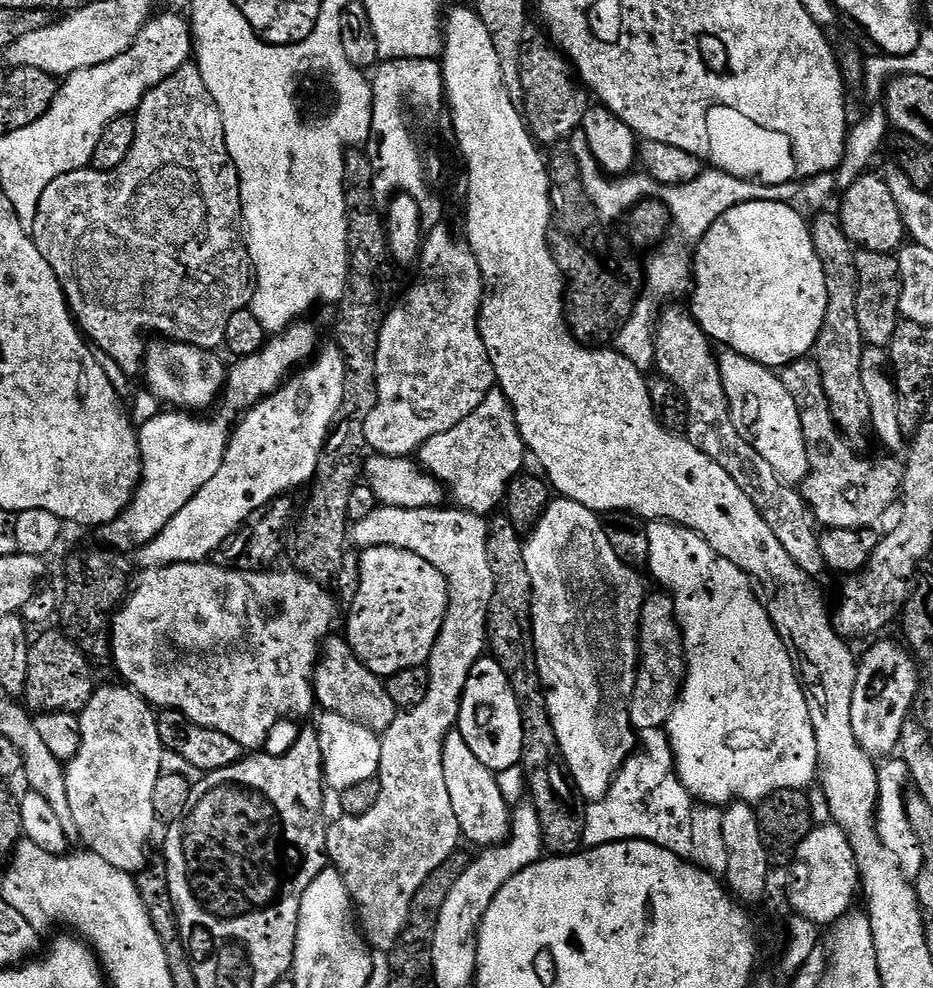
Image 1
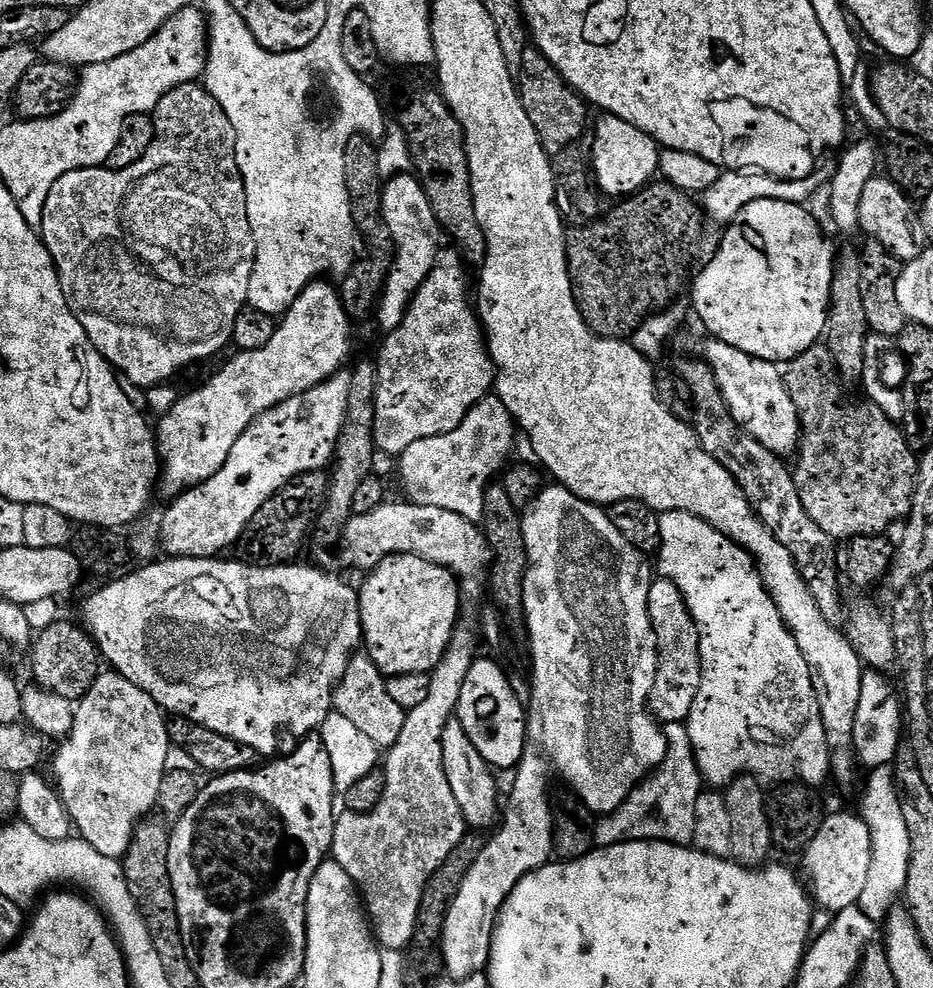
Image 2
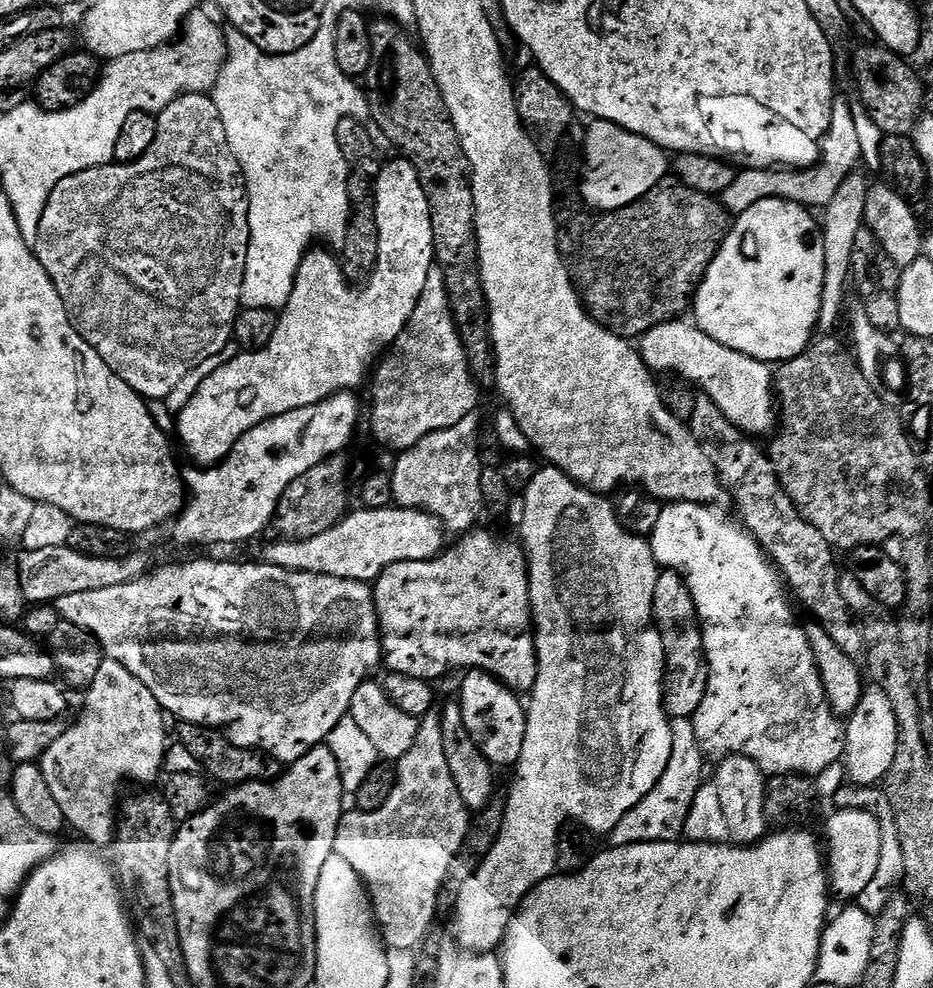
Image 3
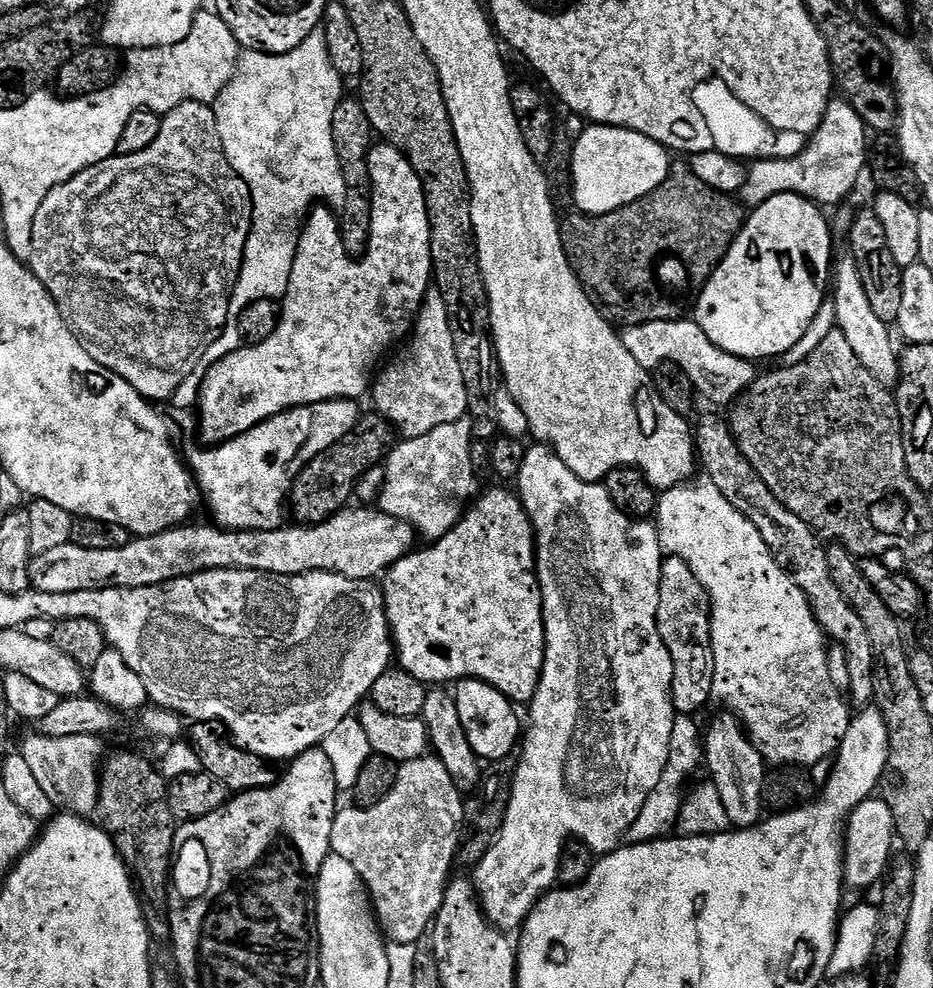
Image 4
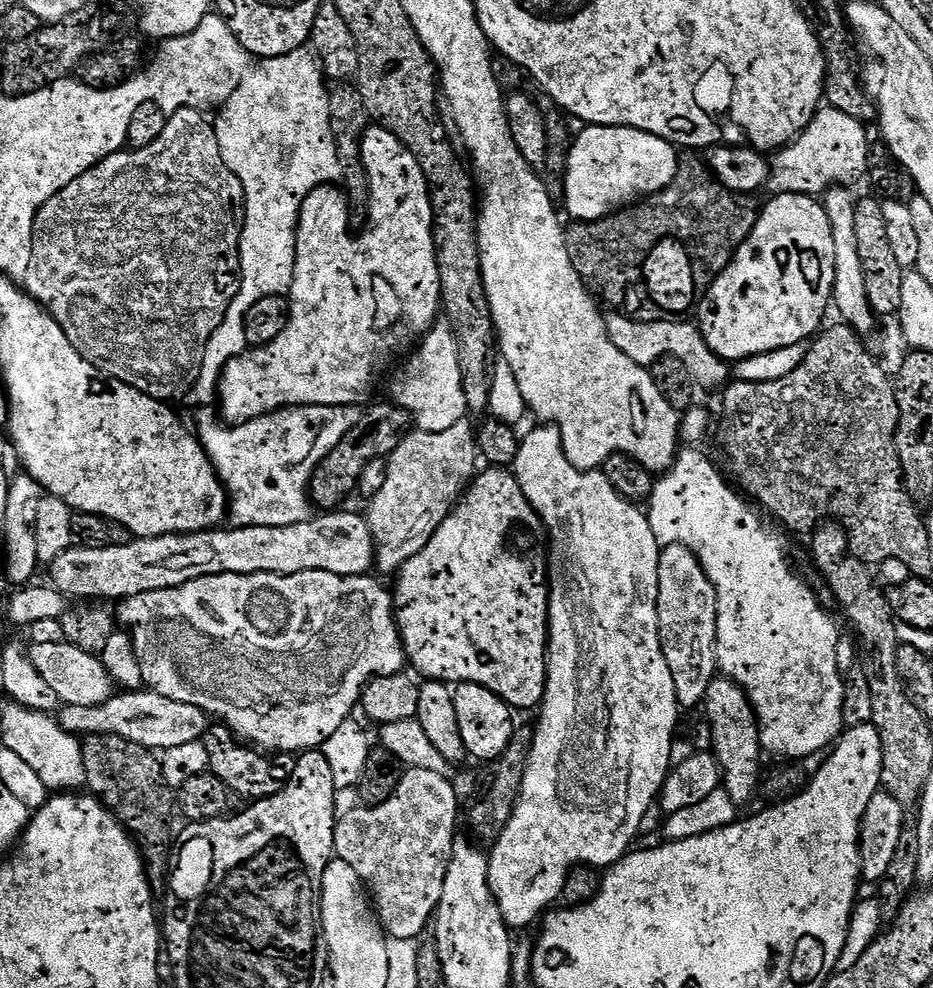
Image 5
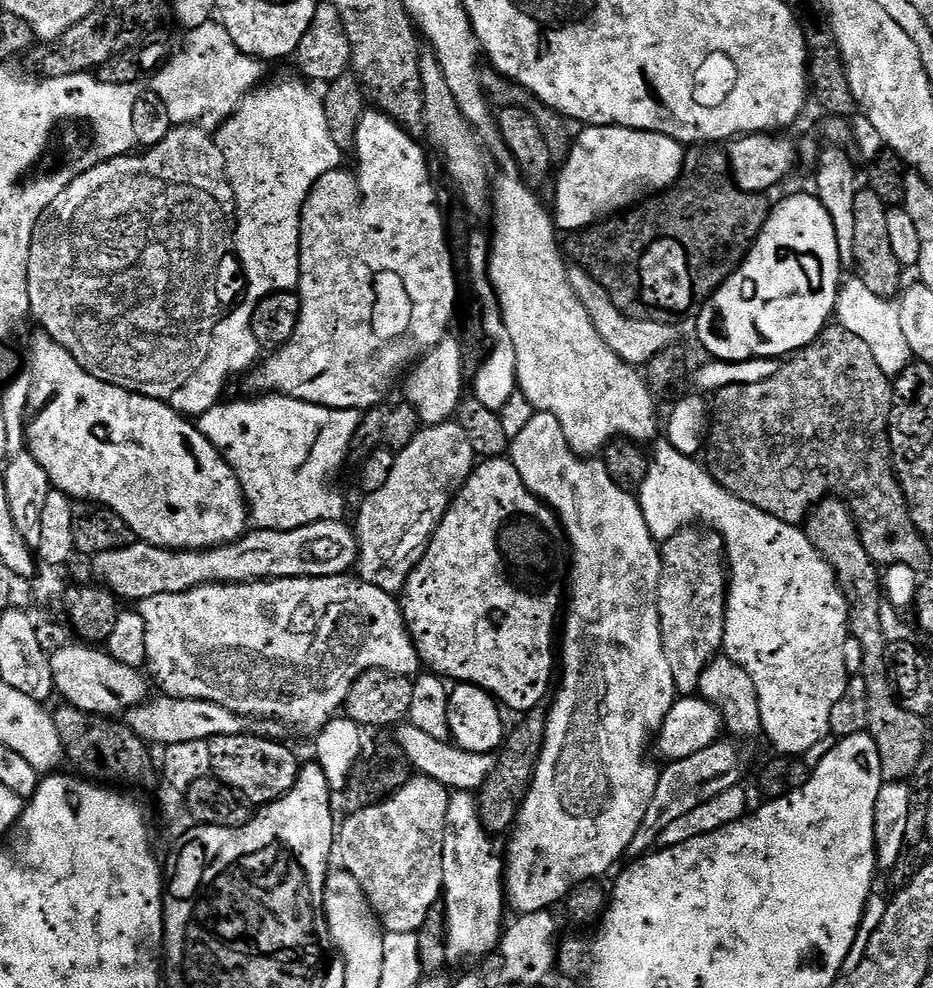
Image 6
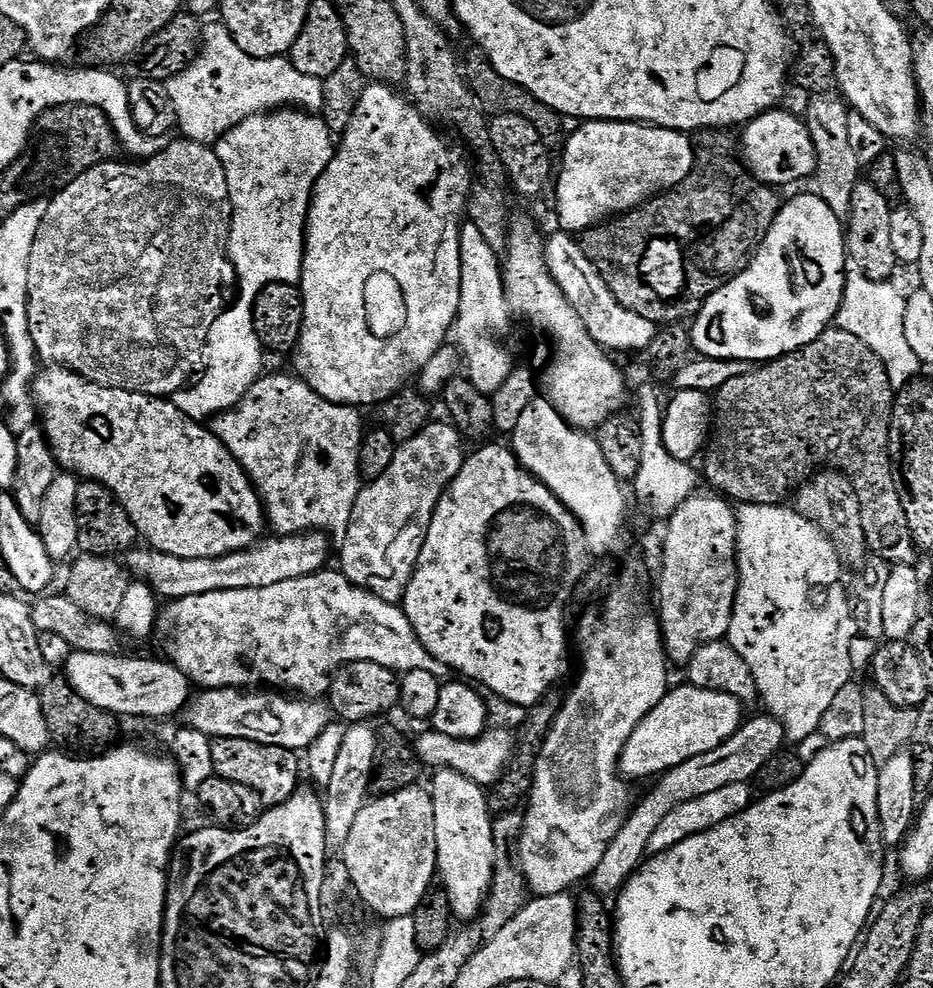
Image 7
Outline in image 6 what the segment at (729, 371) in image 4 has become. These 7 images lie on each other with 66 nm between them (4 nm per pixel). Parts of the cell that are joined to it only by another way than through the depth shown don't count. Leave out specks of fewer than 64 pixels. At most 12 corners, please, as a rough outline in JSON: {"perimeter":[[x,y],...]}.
{"perimeter":[[585,268],[568,277],[606,346],[644,366],[677,327],[626,315]]}

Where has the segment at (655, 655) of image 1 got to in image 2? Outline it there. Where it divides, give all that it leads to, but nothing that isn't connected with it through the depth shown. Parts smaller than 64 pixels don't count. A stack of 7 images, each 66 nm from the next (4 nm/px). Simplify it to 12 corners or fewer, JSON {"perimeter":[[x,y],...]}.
{"perimeter":[[653,579],[646,607],[657,646],[648,711],[688,719],[702,682],[700,635],[682,590]]}

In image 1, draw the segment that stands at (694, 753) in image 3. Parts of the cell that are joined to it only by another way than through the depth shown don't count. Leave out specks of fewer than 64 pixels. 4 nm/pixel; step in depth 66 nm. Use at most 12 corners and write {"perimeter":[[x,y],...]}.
{"perimeter":[[667,731],[587,805],[583,843],[645,840],[688,858],[697,801]]}

